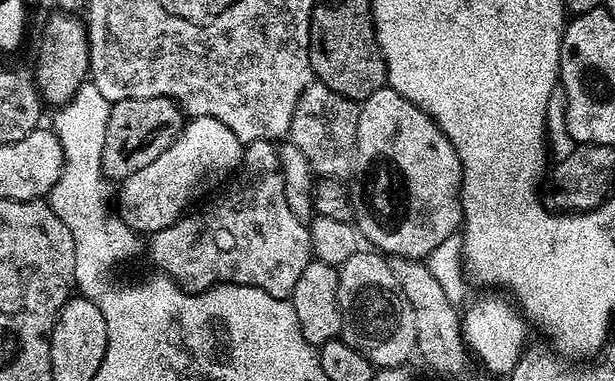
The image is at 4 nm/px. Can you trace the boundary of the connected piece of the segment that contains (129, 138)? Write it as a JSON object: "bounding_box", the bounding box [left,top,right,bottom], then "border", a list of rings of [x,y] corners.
{"bounding_box":[101,98,187,182],"border":[[[127,98],[116,101],[110,107],[105,137],[103,138],[103,154],[101,165],[106,180],[120,182],[126,180],[135,170],[143,170],[143,166],[155,162],[171,142],[180,134],[187,123],[181,105],[176,100],[167,98]]]}

